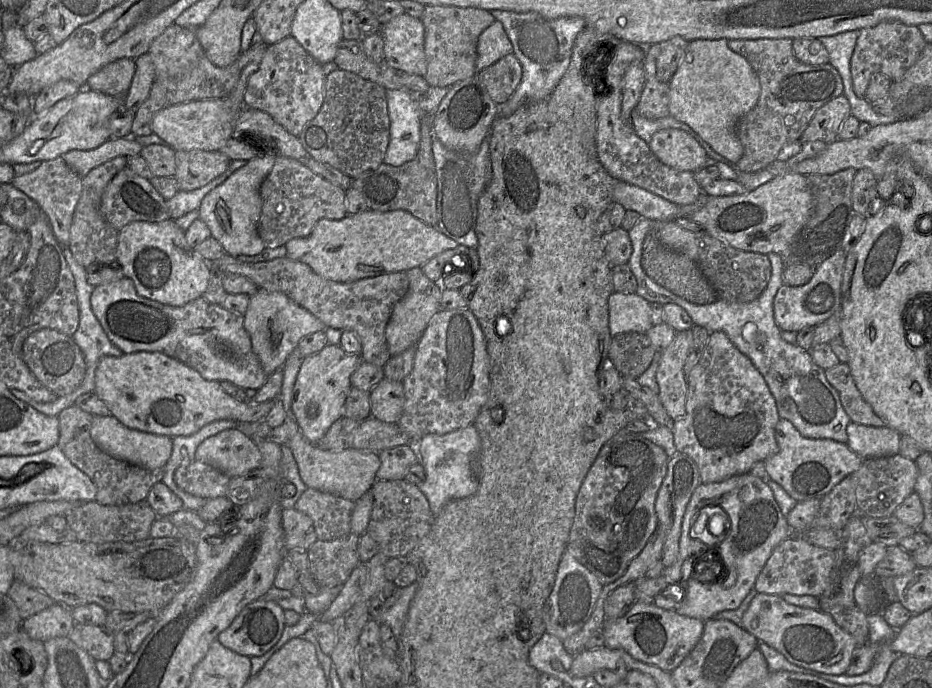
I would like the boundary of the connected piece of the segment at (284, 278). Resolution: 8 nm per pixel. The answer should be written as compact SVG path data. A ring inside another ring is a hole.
M224 253L220 258L208 261L208 264L217 266L223 273L245 276L259 289L285 294L322 321L328 328L353 331L362 345L363 361L382 367L392 357L385 339L385 328L393 307L409 289L409 279L405 271L340 283L323 278L307 264L288 257L258 263L244 263L238 261L236 257Z

